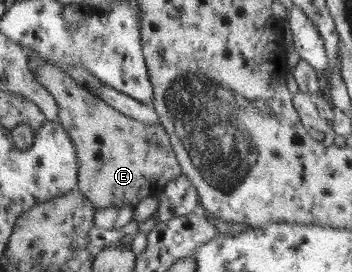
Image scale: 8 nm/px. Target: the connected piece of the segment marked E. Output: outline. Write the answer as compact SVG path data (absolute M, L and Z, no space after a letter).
M47 62L41 69L35 72L35 78L39 83L49 89L59 103L59 123L63 123L66 132L70 134L81 161L78 188L80 188L89 200L100 208L113 208L113 206L134 207L147 197L156 197L167 188L170 183L178 176L183 176L183 165L178 161L174 146L162 124L147 124L141 120L131 118L119 109L113 108L107 104L97 94L78 84L75 78L67 74L60 67L53 66Z

